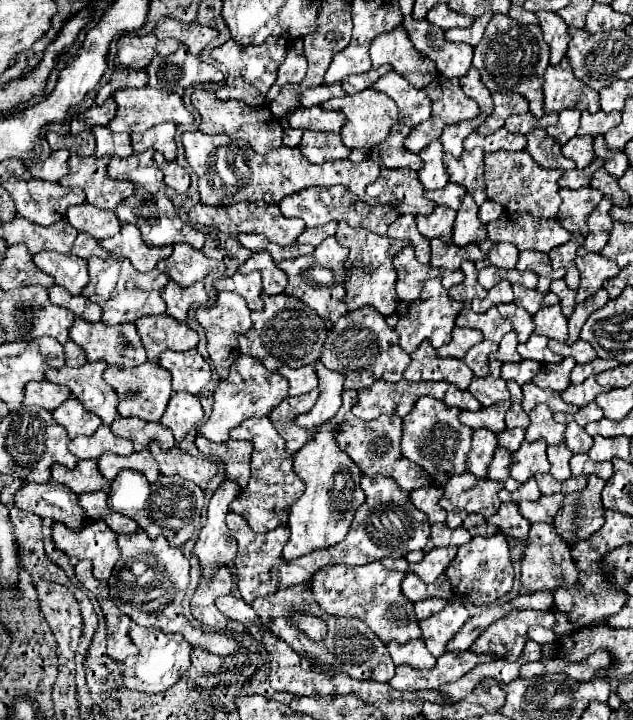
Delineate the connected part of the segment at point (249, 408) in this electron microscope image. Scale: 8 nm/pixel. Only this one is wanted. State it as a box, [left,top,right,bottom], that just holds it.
[199,355,287,443]

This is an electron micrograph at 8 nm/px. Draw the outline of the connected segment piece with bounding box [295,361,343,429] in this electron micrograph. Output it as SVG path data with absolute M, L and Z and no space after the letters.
M321 361L315 363L315 369L319 375L321 395L309 413L301 413L295 417L295 425L303 427L303 429L319 427L323 421L329 421L341 407L343 377L339 377L339 373L331 373L325 365L321 365Z

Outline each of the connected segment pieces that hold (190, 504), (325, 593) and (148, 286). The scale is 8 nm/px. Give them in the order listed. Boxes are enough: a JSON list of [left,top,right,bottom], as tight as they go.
[[107,469,205,547],[313,561,421,643],[81,257,169,325]]

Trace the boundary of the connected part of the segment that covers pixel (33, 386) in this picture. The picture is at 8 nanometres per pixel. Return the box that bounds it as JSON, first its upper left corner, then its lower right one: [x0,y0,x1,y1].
[23,379,71,411]

